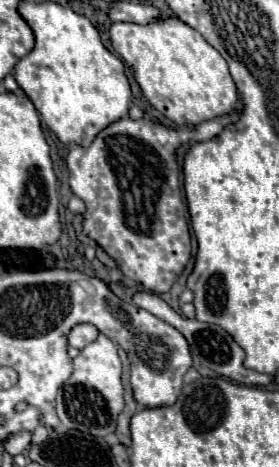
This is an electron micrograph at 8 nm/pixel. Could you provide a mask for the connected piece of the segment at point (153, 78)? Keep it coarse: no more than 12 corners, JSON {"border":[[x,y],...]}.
{"border":[[178,17],[112,23],[150,105],[198,125],[238,105],[224,57]]}

